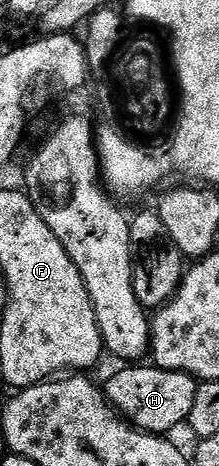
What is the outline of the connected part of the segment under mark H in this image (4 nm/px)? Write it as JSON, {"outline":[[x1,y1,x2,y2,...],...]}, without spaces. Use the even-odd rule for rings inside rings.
{"outline":[[141,363,136,367,121,367,121,370,103,385,103,397,133,428,140,429,143,433,169,435,176,425,184,426,188,422,198,384,197,378,189,373,167,371,149,363]]}

